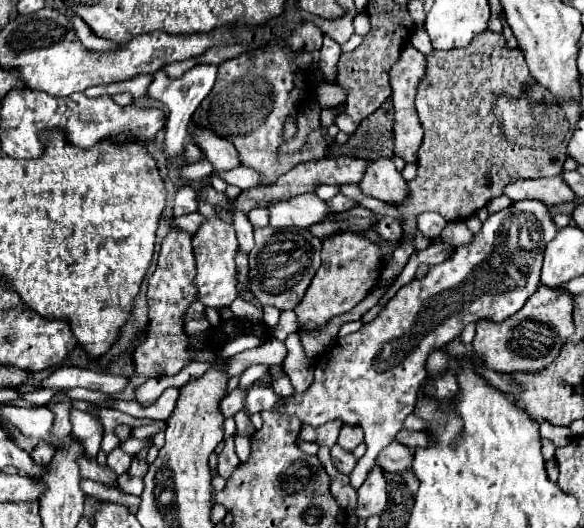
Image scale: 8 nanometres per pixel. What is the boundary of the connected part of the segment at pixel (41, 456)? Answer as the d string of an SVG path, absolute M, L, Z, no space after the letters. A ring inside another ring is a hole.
M39 443L39 445L31 451L31 457L33 457L37 463L51 463L53 455L55 455L55 451L53 451L53 447L47 445L47 443Z

